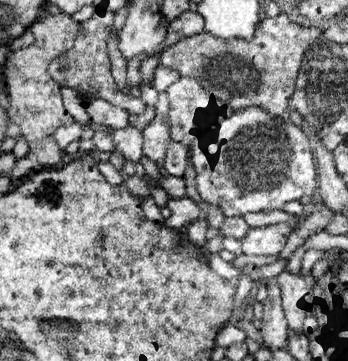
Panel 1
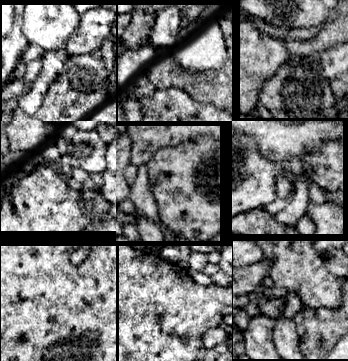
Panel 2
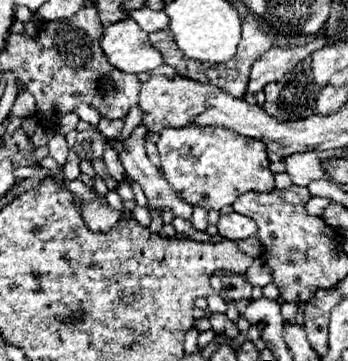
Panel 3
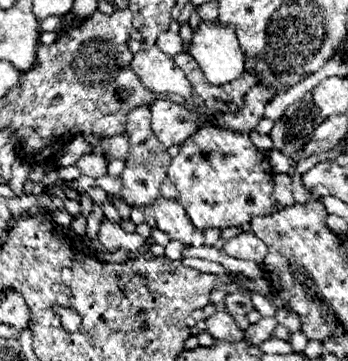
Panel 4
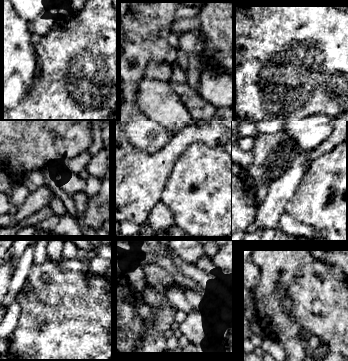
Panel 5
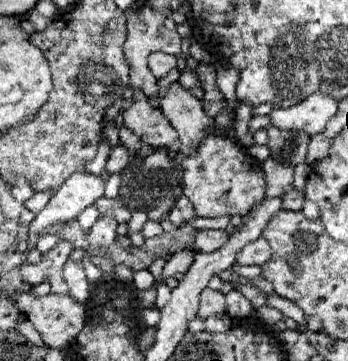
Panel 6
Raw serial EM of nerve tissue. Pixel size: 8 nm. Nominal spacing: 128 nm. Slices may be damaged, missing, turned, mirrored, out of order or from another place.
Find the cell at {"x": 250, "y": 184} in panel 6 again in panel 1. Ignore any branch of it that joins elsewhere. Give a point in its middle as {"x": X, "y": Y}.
{"x": 253, "y": 162}

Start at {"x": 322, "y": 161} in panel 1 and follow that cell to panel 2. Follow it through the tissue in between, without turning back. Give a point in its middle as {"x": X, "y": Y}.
{"x": 332, "y": 224}

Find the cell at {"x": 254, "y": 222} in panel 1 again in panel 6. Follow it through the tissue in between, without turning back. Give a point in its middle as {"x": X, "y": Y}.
{"x": 343, "y": 291}

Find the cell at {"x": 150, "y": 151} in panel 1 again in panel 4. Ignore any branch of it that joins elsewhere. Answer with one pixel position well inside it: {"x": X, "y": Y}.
{"x": 170, "y": 216}

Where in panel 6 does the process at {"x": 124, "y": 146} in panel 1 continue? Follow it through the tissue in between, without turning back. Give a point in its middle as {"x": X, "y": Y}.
{"x": 79, "y": 192}

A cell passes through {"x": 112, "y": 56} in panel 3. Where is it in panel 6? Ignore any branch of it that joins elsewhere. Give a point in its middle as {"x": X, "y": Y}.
{"x": 183, "y": 109}

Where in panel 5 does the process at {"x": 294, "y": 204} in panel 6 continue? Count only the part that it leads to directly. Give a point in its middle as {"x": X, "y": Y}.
{"x": 290, "y": 225}

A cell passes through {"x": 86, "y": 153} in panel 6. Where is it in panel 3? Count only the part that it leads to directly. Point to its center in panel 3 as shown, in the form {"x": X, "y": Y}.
{"x": 66, "y": 66}

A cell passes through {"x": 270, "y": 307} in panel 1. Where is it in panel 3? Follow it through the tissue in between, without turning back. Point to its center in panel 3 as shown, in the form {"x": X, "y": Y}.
{"x": 265, "y": 312}

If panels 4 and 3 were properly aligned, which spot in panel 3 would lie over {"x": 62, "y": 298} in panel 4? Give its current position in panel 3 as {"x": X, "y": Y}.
{"x": 45, "y": 280}

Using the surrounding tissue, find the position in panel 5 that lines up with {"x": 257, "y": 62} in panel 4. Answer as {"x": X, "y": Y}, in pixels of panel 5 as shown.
{"x": 252, "y": 89}

